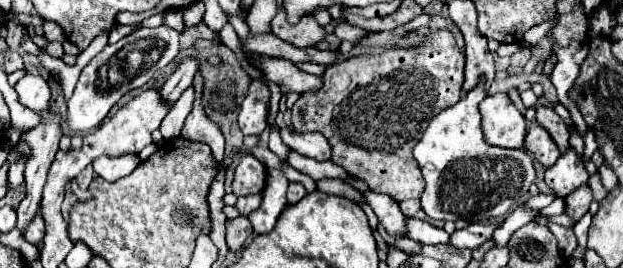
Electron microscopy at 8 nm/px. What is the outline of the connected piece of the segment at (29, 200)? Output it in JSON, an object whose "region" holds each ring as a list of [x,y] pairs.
{"region":[[[50,111],[40,113],[42,123],[26,133],[22,133],[22,141],[30,147],[32,155],[26,163],[26,197],[18,207],[18,223],[16,229],[22,233],[26,231],[26,223],[34,219],[40,209],[42,201],[42,187],[46,185],[46,175],[54,155],[58,151],[60,141],[60,117],[52,115]]]}

